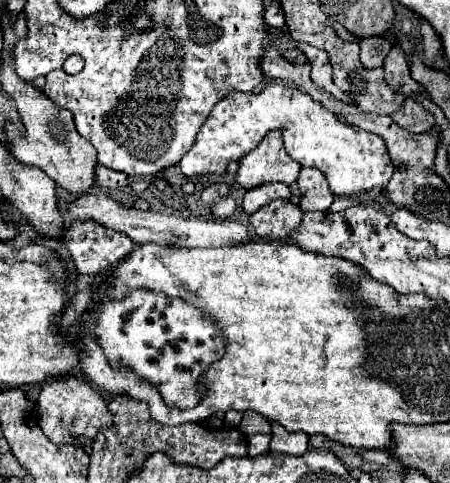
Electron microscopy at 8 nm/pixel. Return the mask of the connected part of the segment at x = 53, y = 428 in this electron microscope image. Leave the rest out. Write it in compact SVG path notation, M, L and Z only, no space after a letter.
M64 378L54 380L42 386L38 396L38 426L54 444L74 442L76 438L94 440L102 428L112 426L112 414L108 412L106 400L102 398L100 390L90 386L84 378Z

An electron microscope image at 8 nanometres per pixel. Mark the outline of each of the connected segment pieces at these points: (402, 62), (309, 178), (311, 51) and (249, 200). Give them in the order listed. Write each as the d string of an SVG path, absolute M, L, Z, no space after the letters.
M398 46L392 48L390 54L384 58L384 78L394 90L398 90L404 96L422 92L422 88L410 76L410 66L408 66L406 54Z
M302 168L296 180L296 186L300 190L300 208L306 210L328 210L334 196L328 188L328 182L324 178L324 174L320 174L320 170L316 168Z
M298 44L296 48L310 60L310 64L312 64L312 82L316 86L322 86L332 96L349 105L357 105L354 99L350 98L347 93L332 82L332 66L328 62L328 54L324 54L322 50L318 50L314 46L308 46L308 44Z
M276 182L276 184L264 184L264 186L258 186L258 188L246 192L244 202L242 202L242 212L250 216L252 212L260 210L260 206L266 206L268 202L272 202L276 198L286 200L290 196L292 196L292 192L290 192L290 188L286 184L280 184L280 182Z

